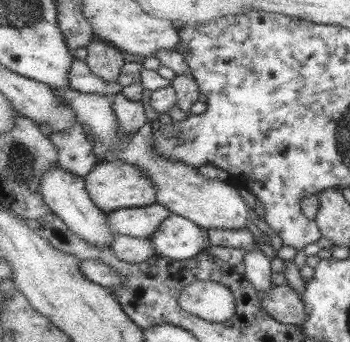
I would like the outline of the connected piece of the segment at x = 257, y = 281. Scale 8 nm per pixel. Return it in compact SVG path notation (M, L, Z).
M253 248L247 251L244 257L245 278L253 283L253 287L259 291L260 295L275 289L271 273L270 258L265 255L263 249Z

